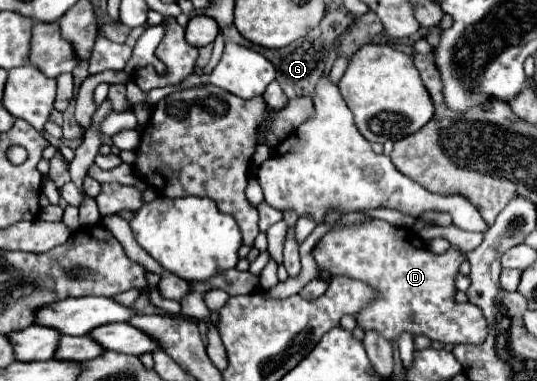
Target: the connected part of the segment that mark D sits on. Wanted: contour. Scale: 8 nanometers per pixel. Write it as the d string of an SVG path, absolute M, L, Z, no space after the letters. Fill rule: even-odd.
M369 220L365 224L351 224L341 228L331 228L315 246L313 256L319 264L321 278L329 280L331 276L351 276L357 280L367 282L369 286L379 290L379 298L363 308L357 314L357 324L363 330L377 330L387 340L397 340L401 332L411 332L413 336L425 334L431 340L439 340L445 344L481 344L487 336L487 324L483 318L483 312L475 308L473 304L457 304L453 300L457 288L455 288L455 274L465 260L465 252L457 246L449 246L445 254L433 254L425 246L425 242L419 238L417 232L409 228L397 228L383 220Z

